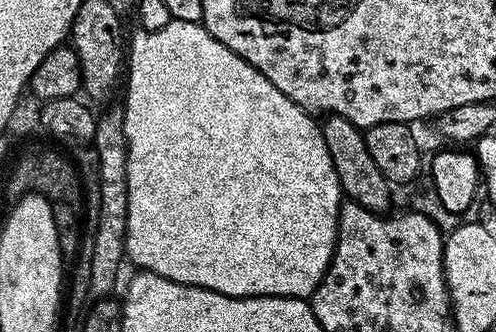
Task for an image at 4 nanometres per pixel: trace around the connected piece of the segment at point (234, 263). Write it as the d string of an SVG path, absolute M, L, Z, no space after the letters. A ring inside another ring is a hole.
M174 21L158 31L137 33L134 39L130 38L127 43L127 83L128 79L129 88L125 91L125 107L123 106L125 136L129 146L129 152L127 153L127 233L125 234L125 253L128 262L130 264L133 262L137 269L141 271L150 271L159 277L167 277L176 283L211 289L240 299L247 299L250 295L278 295L279 297L308 300L312 296L313 290L321 284L321 279L324 277L325 270L328 269L333 256L333 250L337 244L337 222L339 221L339 213L343 202L341 182L335 173L335 165L331 165L331 153L327 149L327 141L323 141L323 133L318 120L313 120L316 118L312 114L304 111L298 103L291 101L283 93L279 93L279 89L275 89L275 85L271 85L271 81L267 81L267 77L263 77L263 73L259 73L250 63L243 61L235 53L231 53L231 49L227 49L227 45L215 41L215 37L211 37L201 23L179 23Z

